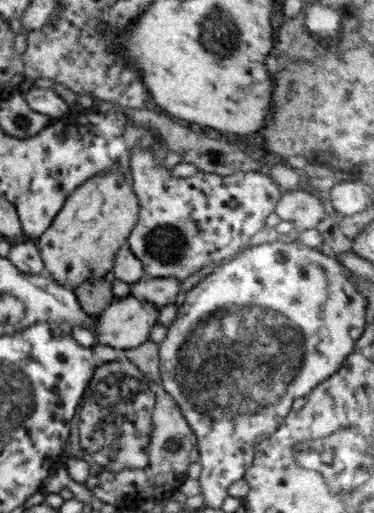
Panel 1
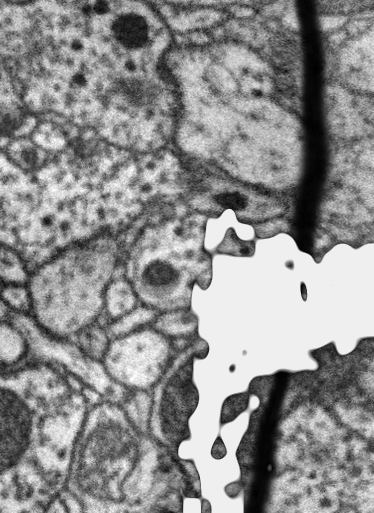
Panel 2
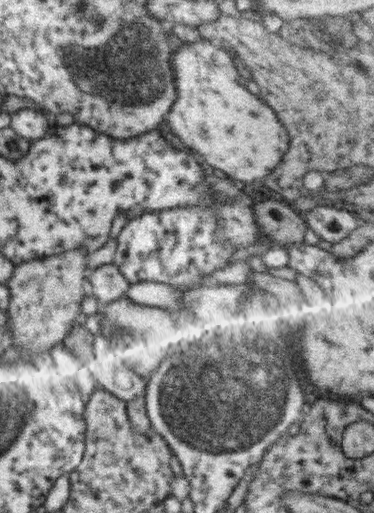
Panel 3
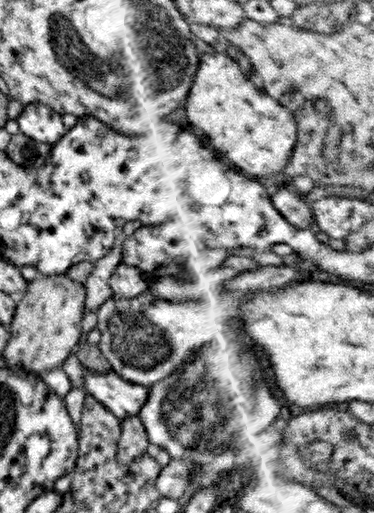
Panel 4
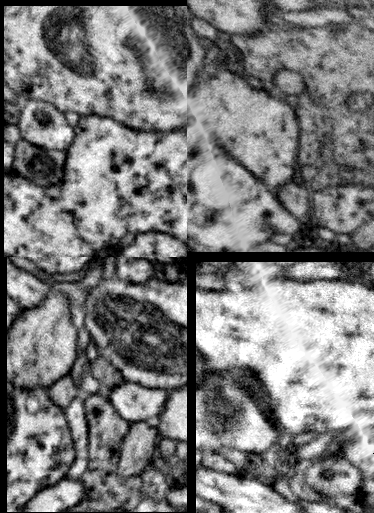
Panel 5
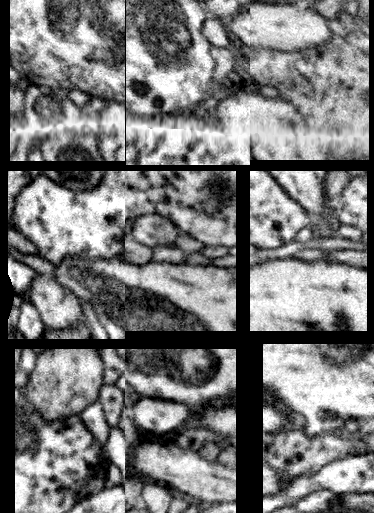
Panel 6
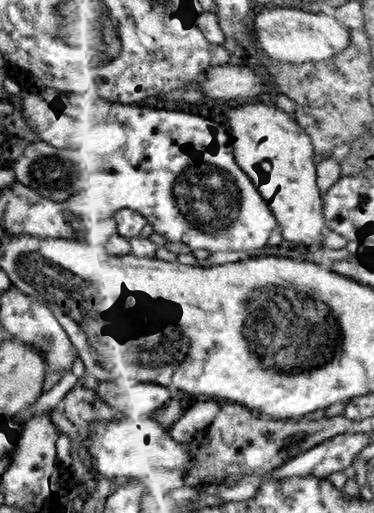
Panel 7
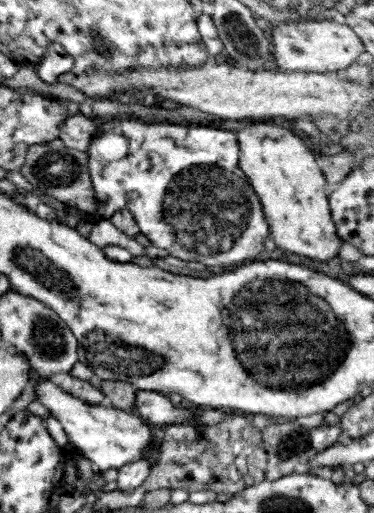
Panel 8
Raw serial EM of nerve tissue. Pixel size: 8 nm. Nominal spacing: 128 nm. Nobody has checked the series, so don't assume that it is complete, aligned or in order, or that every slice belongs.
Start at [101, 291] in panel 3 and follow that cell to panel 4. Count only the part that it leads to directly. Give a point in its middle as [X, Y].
[127, 282]

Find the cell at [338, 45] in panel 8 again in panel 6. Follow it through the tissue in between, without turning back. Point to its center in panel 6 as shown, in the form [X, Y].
[279, 27]

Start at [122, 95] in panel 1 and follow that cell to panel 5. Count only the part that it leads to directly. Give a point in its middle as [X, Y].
[129, 46]

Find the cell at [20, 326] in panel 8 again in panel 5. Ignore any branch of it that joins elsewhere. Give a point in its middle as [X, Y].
[28, 292]

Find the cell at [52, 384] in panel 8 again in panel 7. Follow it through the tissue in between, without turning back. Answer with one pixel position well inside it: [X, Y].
[118, 449]

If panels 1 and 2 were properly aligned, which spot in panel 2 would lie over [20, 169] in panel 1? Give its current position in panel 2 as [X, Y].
[21, 205]

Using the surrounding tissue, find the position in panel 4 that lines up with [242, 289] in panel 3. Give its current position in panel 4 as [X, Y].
[247, 281]

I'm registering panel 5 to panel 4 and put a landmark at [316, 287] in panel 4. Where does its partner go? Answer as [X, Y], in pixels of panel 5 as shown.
[323, 291]

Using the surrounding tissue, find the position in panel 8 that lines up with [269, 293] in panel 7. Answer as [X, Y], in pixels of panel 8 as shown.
[270, 300]

